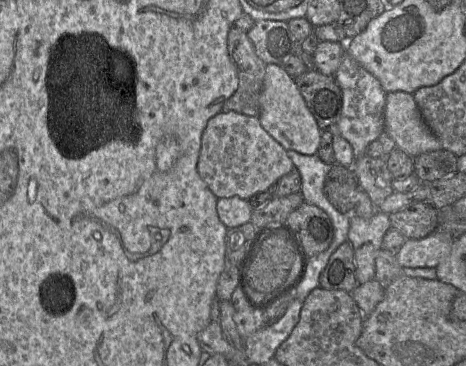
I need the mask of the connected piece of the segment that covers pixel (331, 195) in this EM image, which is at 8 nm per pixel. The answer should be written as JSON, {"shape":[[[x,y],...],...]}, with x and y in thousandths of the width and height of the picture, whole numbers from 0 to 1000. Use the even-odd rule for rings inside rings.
{"shape":[[[712,448],[695,500],[695,530],[732,582],[760,585],[768,527],[777,522],[755,456]]]}

